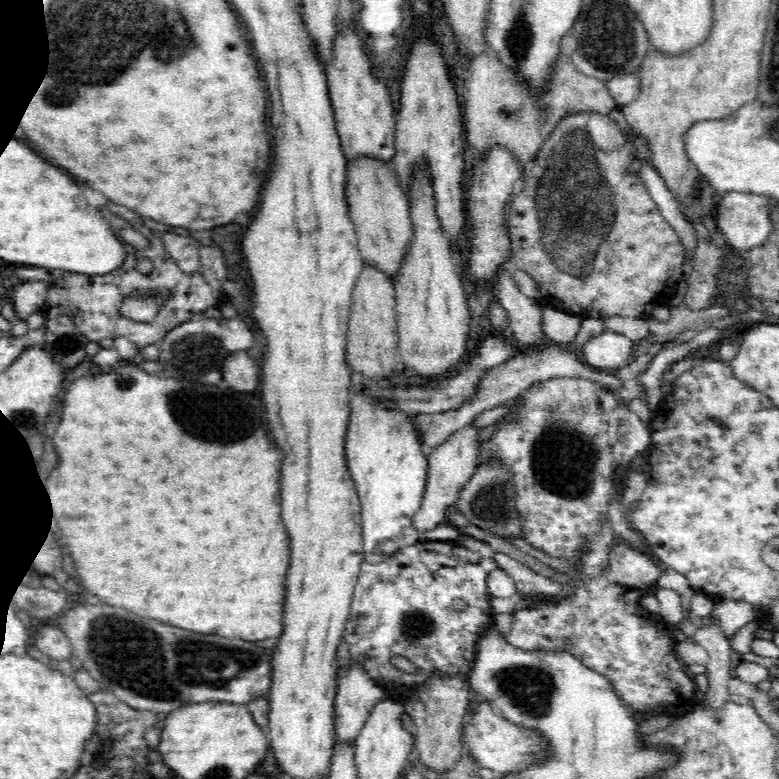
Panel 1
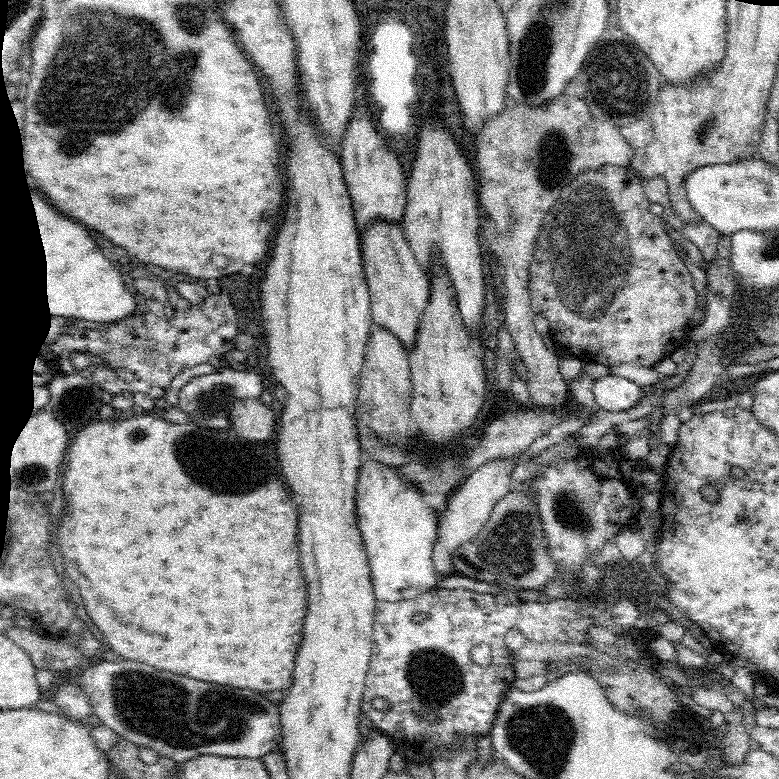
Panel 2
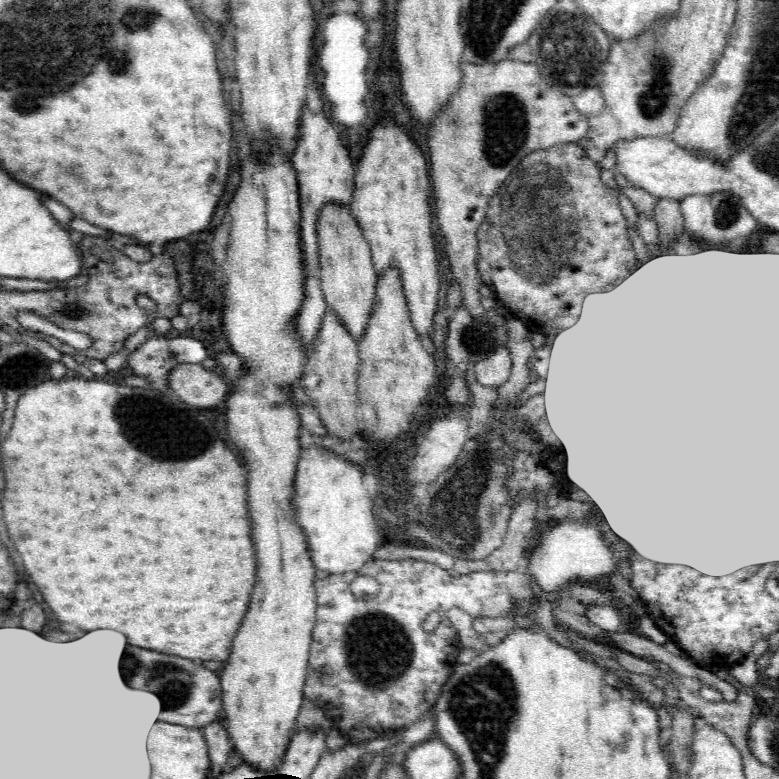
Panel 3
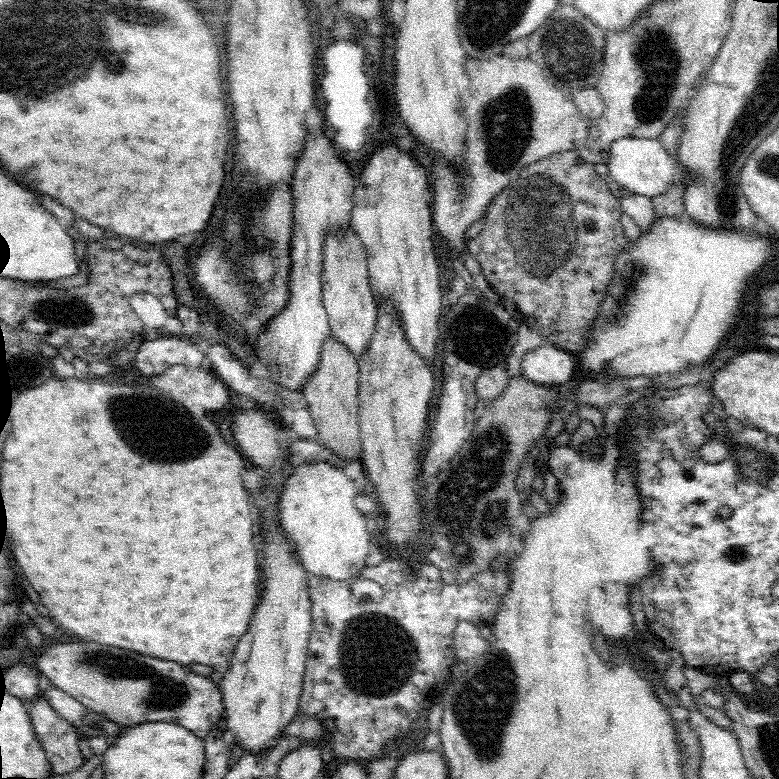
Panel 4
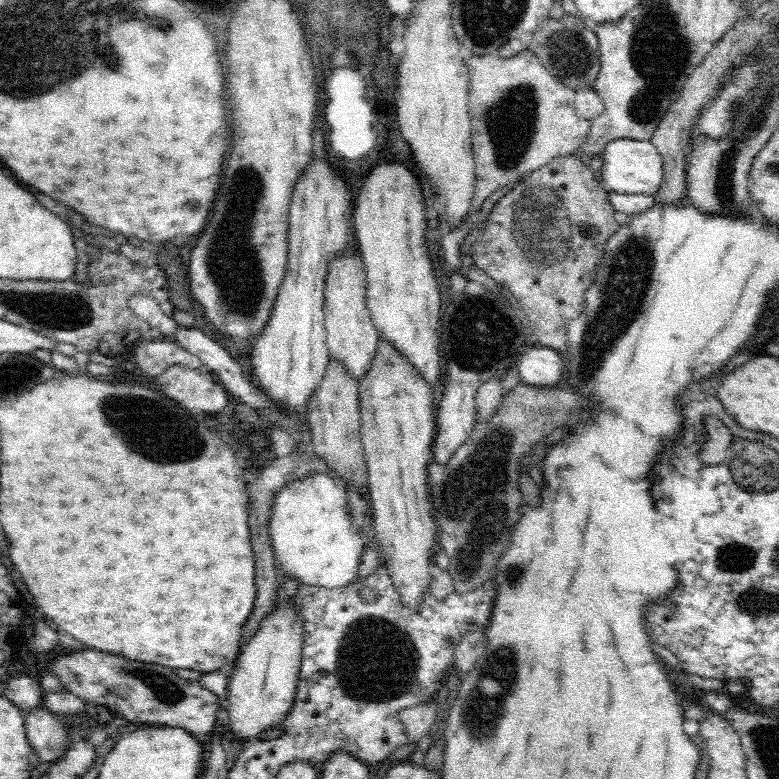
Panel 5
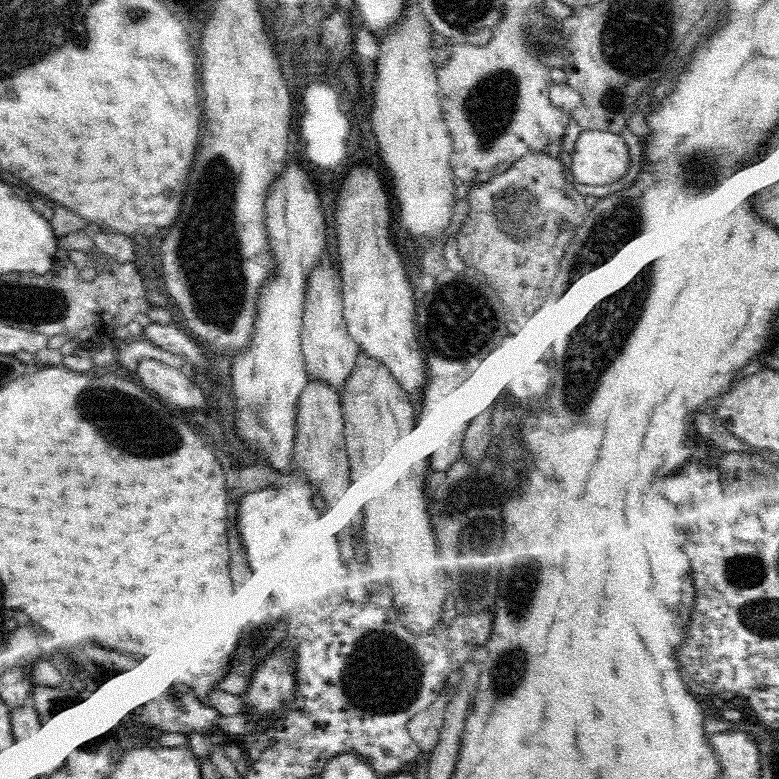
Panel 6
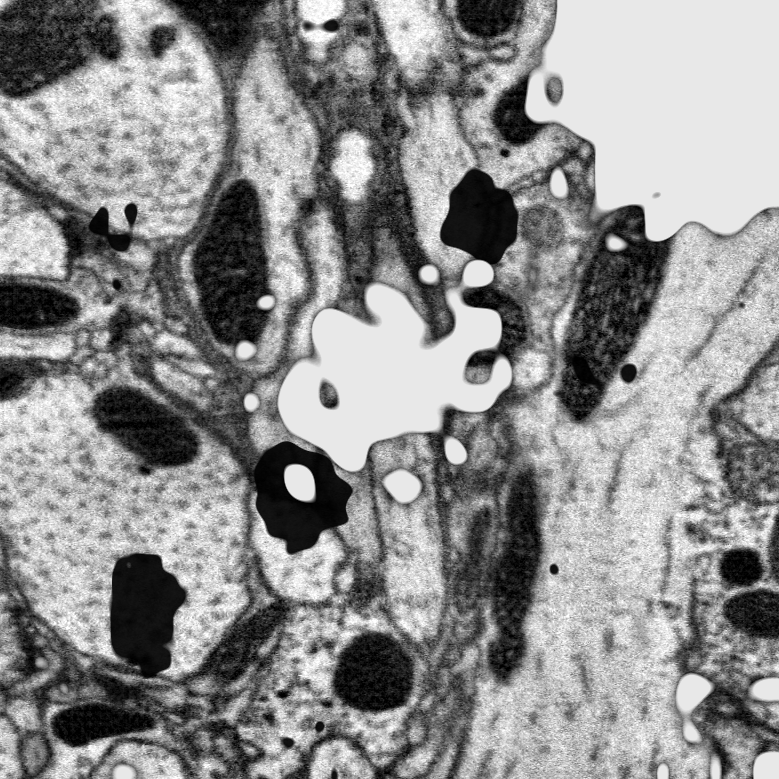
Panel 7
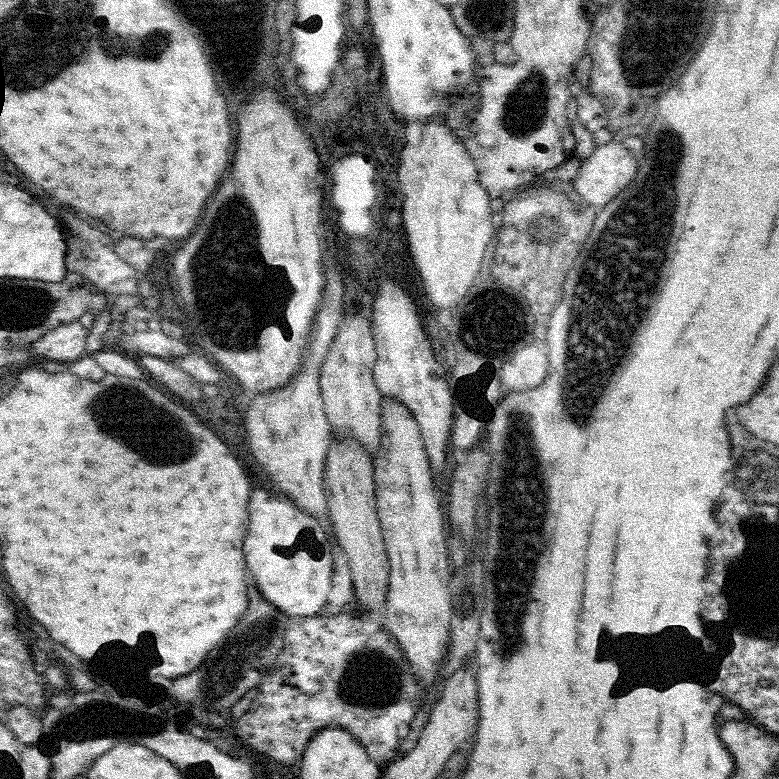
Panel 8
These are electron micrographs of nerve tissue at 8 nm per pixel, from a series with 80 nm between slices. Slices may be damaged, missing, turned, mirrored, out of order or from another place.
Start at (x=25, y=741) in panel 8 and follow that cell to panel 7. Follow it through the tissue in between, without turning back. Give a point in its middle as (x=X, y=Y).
(x=25, y=712)

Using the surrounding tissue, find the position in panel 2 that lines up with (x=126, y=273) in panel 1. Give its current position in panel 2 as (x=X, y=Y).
(x=138, y=322)

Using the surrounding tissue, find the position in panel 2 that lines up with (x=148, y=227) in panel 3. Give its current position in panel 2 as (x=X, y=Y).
(x=200, y=264)

